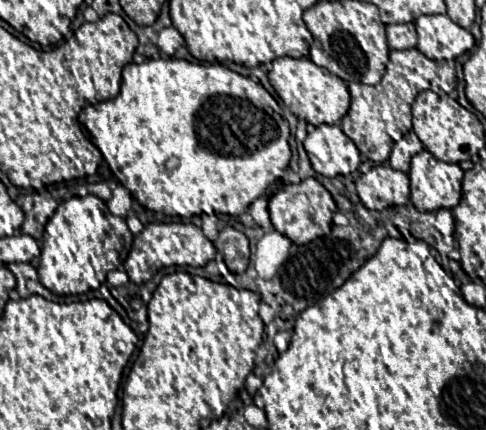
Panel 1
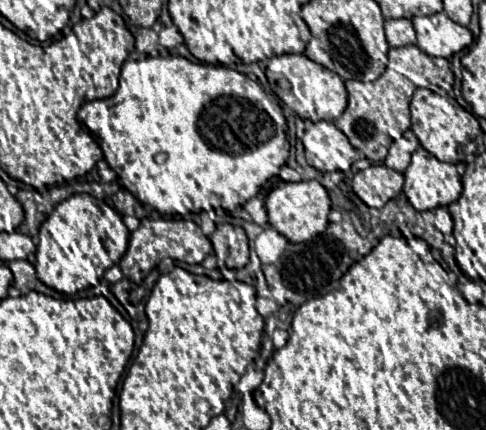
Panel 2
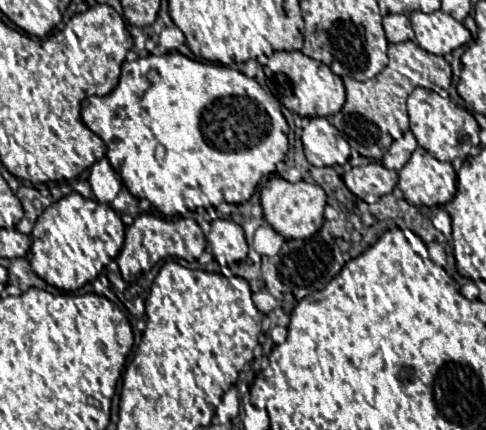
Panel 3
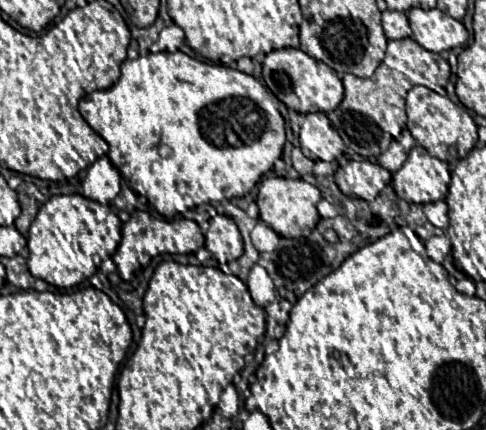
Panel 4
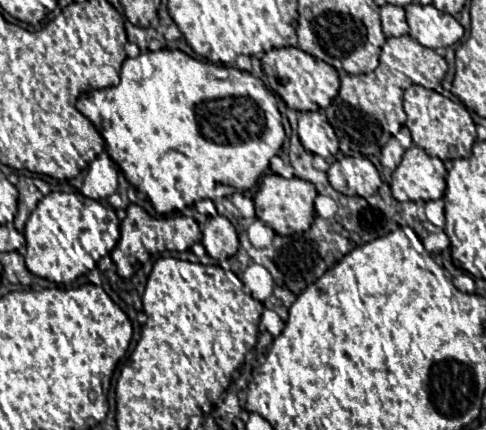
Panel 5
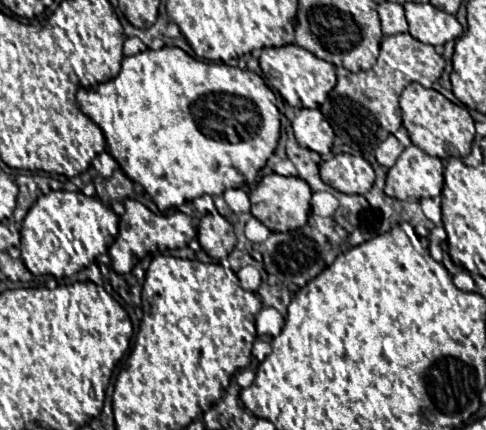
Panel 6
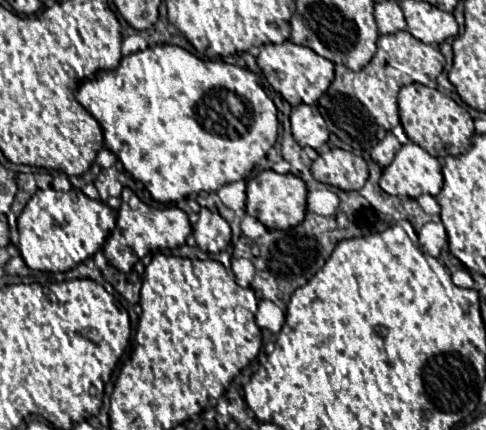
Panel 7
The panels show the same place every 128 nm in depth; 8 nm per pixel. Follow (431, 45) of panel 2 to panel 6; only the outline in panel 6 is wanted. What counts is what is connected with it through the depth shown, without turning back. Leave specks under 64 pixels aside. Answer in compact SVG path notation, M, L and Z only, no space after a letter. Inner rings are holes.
M406 2L404 10L410 24L410 34L424 44L444 46L448 40L462 36L462 26L458 20L444 10L434 8L432 4Z

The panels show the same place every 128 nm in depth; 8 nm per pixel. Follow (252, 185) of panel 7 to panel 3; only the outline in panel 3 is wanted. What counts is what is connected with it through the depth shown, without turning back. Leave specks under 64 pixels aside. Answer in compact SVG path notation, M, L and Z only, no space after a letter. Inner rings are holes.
M272 176L266 186L262 188L262 210L264 210L264 220L280 232L286 240L302 240L314 236L322 224L324 224L324 208L326 208L326 192L312 182L288 182L280 176Z

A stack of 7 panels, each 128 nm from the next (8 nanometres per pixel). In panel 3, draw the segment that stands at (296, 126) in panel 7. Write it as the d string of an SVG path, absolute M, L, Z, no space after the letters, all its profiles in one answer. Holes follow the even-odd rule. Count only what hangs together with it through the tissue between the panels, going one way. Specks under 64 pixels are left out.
M312 118L304 128L301 140L305 157L312 166L344 166L350 158L348 142L326 118Z

